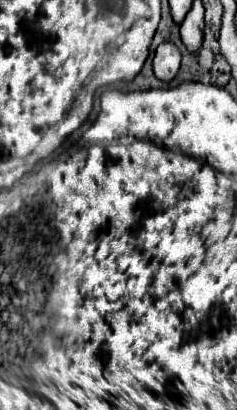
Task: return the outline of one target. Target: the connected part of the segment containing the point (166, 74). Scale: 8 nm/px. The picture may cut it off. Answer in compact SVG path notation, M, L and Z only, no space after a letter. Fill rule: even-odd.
M162 43L154 55L154 73L162 81L172 81L180 67L180 51L174 43Z

